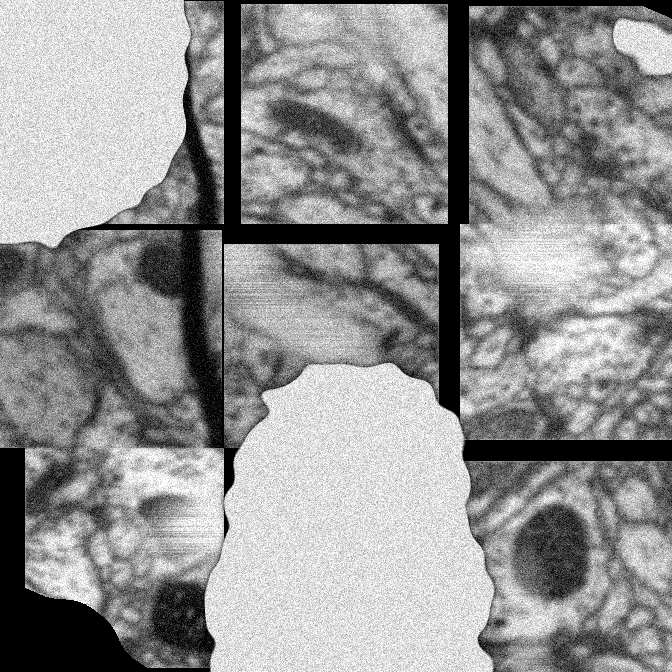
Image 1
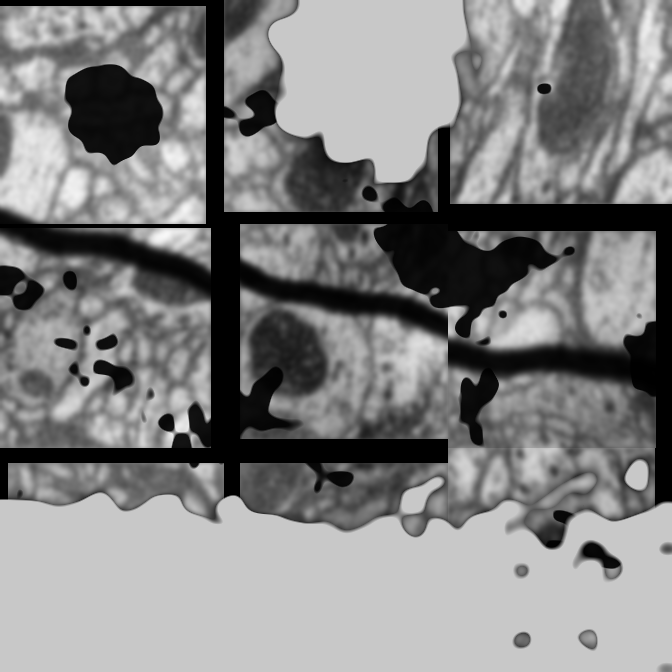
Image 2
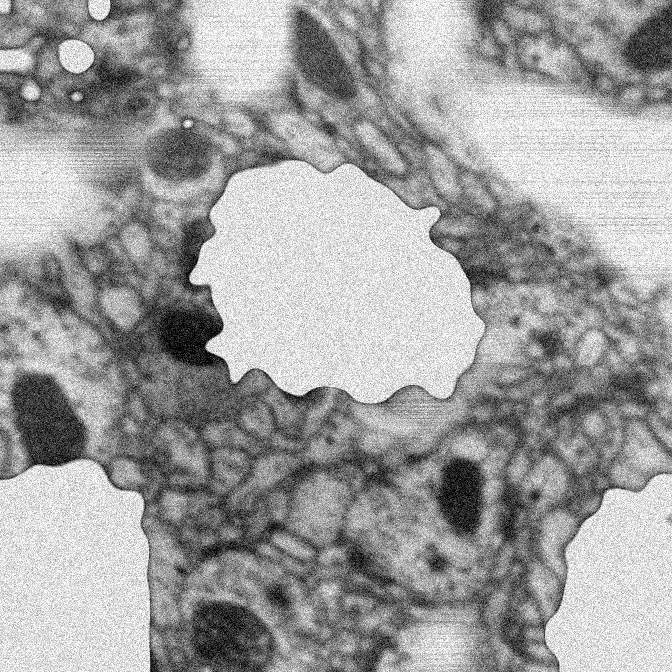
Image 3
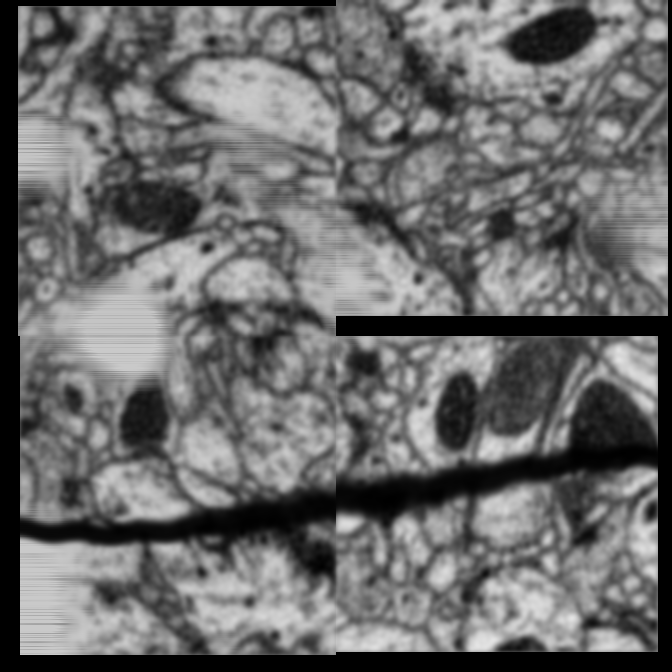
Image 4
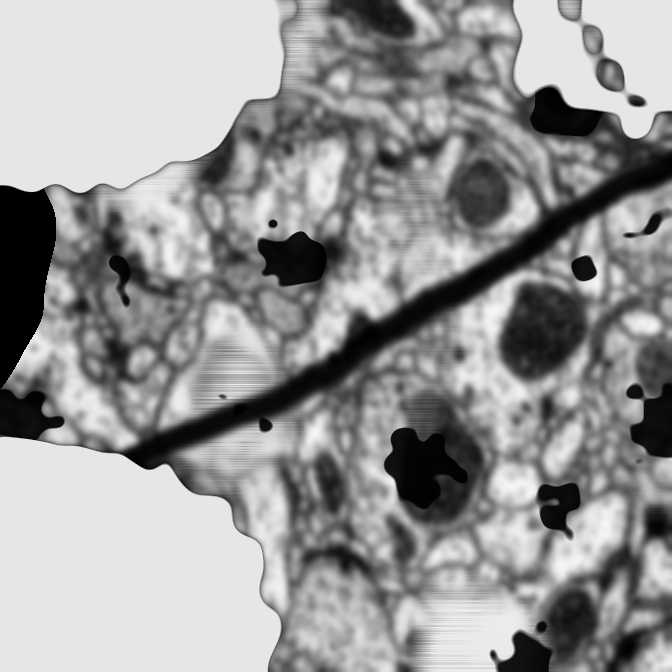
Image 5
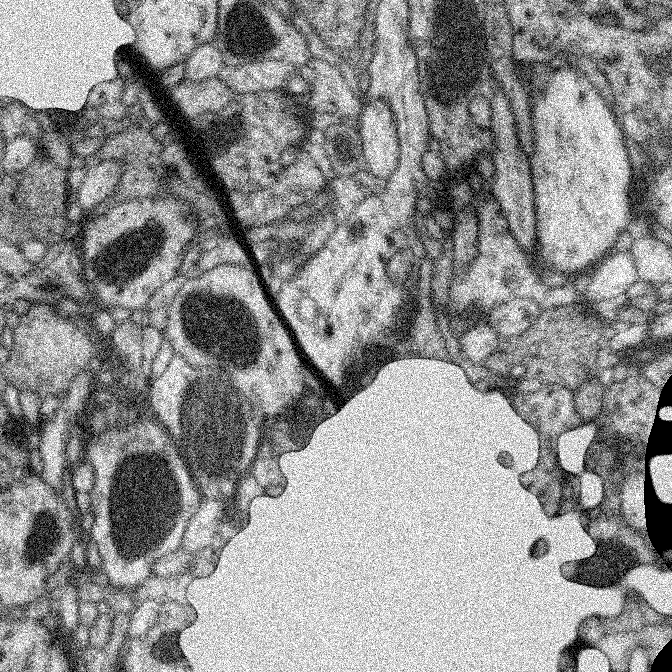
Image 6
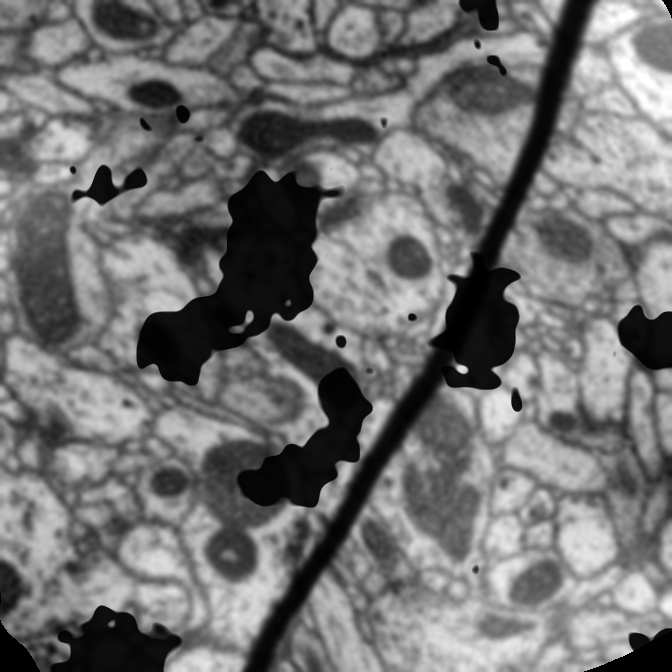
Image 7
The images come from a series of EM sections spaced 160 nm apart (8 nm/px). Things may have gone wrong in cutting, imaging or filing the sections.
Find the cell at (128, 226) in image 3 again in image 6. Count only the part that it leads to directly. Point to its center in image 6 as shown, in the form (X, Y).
(205, 62)

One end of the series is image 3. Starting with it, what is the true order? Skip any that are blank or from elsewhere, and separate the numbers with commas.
3, 1, 4, 6, 2, 5, 7

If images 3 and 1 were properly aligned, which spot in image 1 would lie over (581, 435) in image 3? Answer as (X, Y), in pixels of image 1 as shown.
(661, 468)

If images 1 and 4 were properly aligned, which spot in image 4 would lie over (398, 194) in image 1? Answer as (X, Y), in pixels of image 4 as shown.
(300, 236)

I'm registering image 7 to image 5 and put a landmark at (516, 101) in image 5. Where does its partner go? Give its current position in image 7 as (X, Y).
(277, 88)

